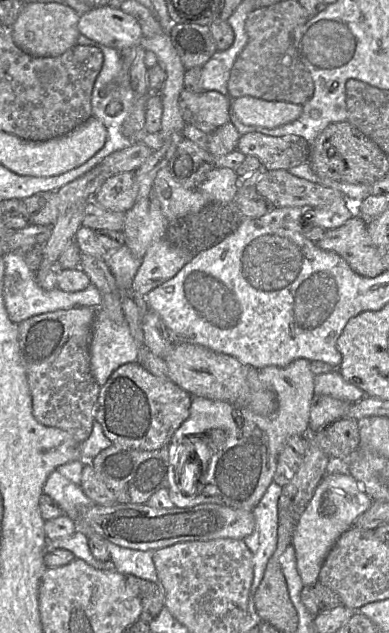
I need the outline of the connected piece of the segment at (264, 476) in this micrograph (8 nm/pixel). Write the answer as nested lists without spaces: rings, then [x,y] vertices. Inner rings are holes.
[[[301,358],[293,361],[285,367],[267,366],[258,370],[258,375],[259,379],[274,392],[278,402],[277,410],[271,415],[260,415],[248,408],[237,407],[225,401],[211,400],[203,397],[192,397],[190,416],[175,431],[170,443],[168,444],[169,462],[173,468],[173,472],[171,474],[171,482],[167,490],[169,498],[174,506],[185,508],[201,503],[216,503],[234,509],[253,511],[253,509],[259,504],[268,486],[273,482],[277,458],[287,440],[291,437],[308,433],[311,402],[315,396],[315,375],[312,372],[309,361]],[[212,429],[223,430],[226,435],[226,441],[222,450],[215,457],[215,461],[209,465],[203,478],[199,480],[200,466],[197,464],[197,445],[200,441],[208,438],[207,434]],[[183,445],[191,445],[196,453],[195,462],[191,465],[191,467],[194,467],[194,474],[197,475],[195,480],[195,493],[183,492],[177,482],[176,468],[180,463],[182,464],[184,460]]]

